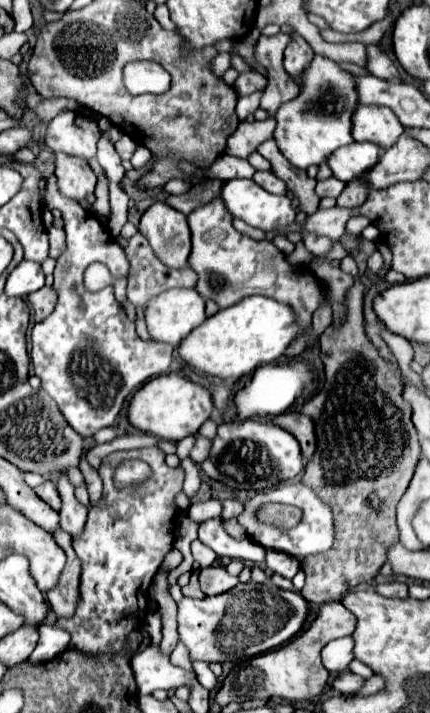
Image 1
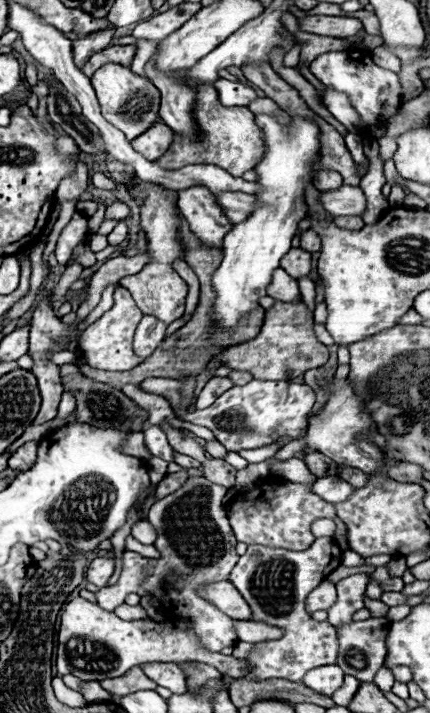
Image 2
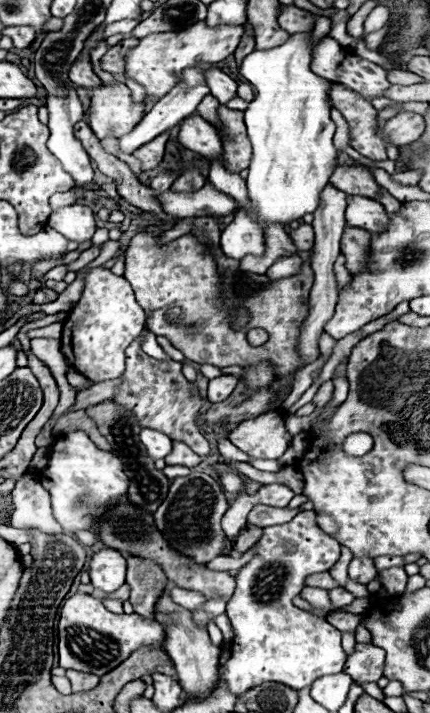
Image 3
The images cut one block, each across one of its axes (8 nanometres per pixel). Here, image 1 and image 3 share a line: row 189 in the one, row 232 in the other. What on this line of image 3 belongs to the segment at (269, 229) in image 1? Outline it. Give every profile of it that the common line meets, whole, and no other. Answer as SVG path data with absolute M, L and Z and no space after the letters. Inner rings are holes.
M240 212L222 232L220 246L222 252L234 260L242 260L246 254L260 256L264 252L264 228Z

